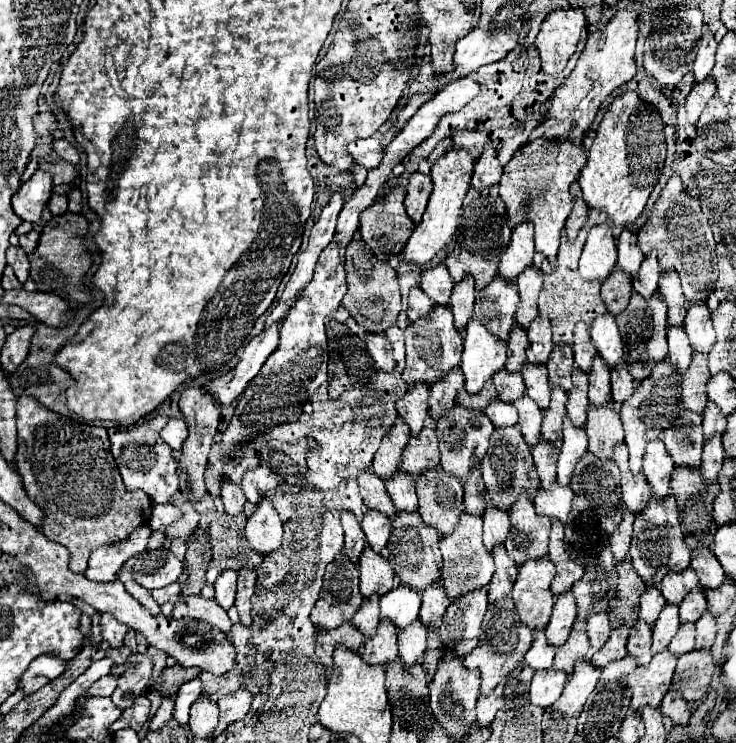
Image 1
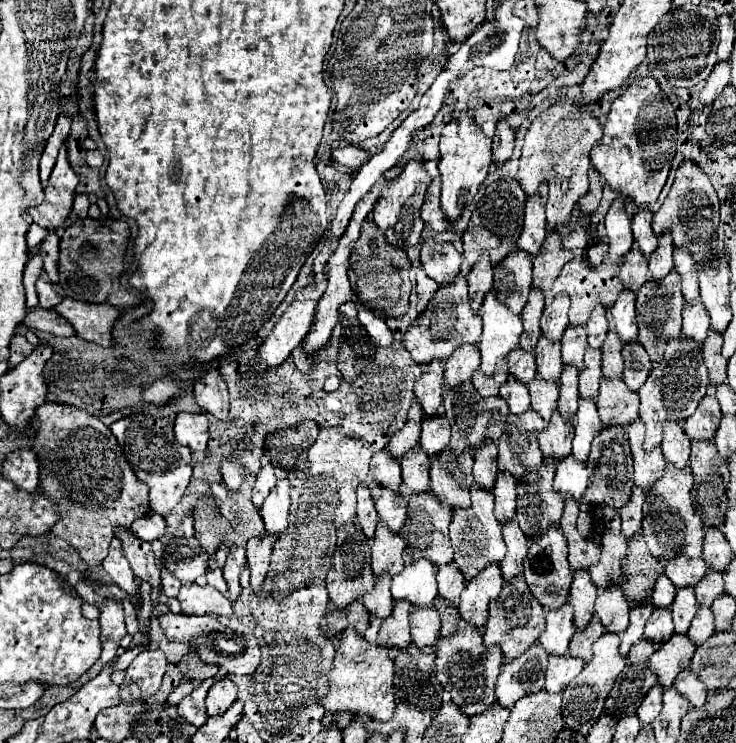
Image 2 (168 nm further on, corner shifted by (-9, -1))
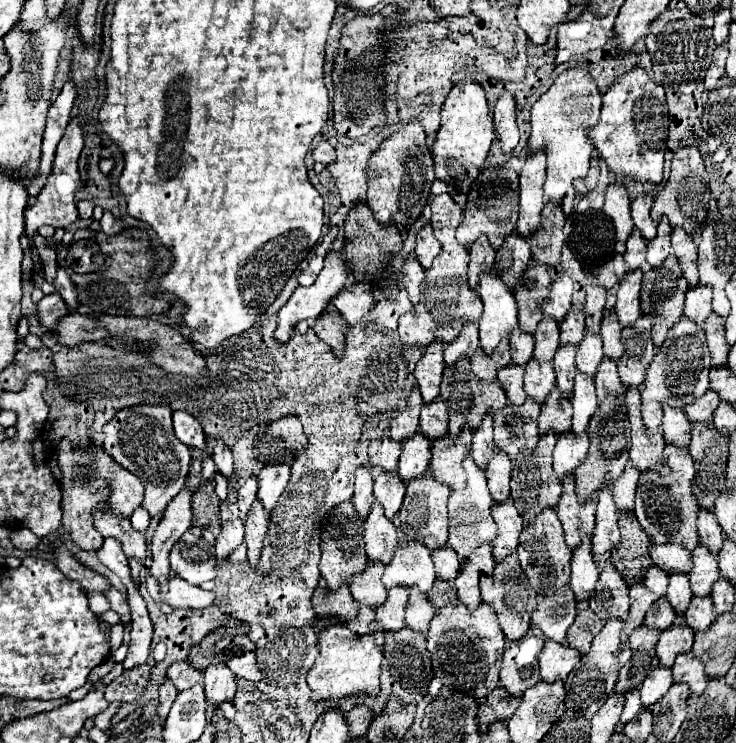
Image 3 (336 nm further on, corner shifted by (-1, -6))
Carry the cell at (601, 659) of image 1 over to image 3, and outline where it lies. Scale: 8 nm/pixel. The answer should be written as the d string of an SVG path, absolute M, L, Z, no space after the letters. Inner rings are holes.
M634 584L630 588L630 612L628 618L624 620L624 628L622 628L622 638L620 642L626 644L628 636L644 622L644 616L648 612L648 608L654 604L656 596L652 596L648 592L648 588L644 588L644 584Z

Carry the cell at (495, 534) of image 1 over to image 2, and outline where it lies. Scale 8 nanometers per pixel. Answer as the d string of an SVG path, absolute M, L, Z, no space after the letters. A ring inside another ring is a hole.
M504 471L498 473L494 483L494 497L496 497L496 519L500 523L508 523L514 519L516 513L516 479Z

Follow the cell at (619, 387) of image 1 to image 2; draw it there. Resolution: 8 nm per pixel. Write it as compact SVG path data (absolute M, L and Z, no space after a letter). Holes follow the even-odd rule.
M632 341L624 345L624 381L628 389L638 391L644 381L648 379L648 373L652 369L652 361L648 359L648 353L644 351L640 341Z

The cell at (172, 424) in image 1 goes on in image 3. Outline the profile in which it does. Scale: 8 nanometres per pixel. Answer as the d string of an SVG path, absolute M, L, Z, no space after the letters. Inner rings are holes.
M174 412L172 420L174 420L174 434L182 444L186 444L188 448L206 450L206 438L202 432L202 424L196 418L192 418L186 412Z

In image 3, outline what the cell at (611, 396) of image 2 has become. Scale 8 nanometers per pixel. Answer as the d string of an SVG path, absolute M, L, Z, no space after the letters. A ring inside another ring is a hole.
M602 358L598 372L594 376L594 384L596 384L596 396L598 396L598 404L602 404L602 400L606 400L608 396L616 396L616 398L624 398L626 396L626 388L620 382L620 376L616 372L616 362Z

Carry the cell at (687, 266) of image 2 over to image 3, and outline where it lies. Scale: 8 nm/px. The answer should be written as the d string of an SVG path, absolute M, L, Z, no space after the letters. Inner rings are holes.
M676 228L672 232L672 248L674 248L676 258L680 260L680 268L684 272L684 278L686 278L688 286L690 288L696 286L698 284L698 270L696 270L698 254L696 254L694 240L682 228Z

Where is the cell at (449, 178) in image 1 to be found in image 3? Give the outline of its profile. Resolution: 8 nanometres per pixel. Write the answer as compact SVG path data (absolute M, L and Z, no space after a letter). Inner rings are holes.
M470 78L454 84L454 88L450 90L450 94L442 104L440 116L442 116L442 126L438 130L436 144L432 148L436 178L454 188L470 188L482 170L492 140L496 138L490 118L490 106L486 102L482 86Z

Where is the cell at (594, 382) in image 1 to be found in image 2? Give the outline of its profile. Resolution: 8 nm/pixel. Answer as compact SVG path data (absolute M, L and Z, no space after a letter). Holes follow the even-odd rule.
M608 331L606 341L602 345L602 373L606 377L622 377L624 359L622 359L622 343L616 331Z

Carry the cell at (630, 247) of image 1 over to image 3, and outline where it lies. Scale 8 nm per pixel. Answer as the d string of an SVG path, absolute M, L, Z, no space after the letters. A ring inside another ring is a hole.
M646 194L642 198L636 198L632 202L632 222L634 222L634 228L642 234L642 238L646 242L652 242L656 238L656 222L652 222L650 218L650 208L652 208L652 196Z

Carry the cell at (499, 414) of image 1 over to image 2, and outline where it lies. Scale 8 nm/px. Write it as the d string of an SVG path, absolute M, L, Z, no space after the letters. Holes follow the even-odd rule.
M510 379L504 383L504 387L500 387L500 397L506 399L506 403L510 405L510 413L514 415L520 415L530 407L528 387L524 383L516 383L516 379Z

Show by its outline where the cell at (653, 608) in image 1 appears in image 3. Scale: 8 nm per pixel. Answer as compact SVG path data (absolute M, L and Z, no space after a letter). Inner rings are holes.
M656 566L648 568L644 586L646 586L652 594L656 594L658 598L662 598L662 596L666 596L666 590L668 590L668 574L666 574L666 572L660 572L660 568L656 568Z

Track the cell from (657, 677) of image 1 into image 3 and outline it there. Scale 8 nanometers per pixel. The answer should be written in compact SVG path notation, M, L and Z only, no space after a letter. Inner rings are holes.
M674 624L672 628L660 632L660 640L656 644L656 656L660 660L660 666L672 668L674 658L678 654L688 654L694 642L694 632L688 626Z

